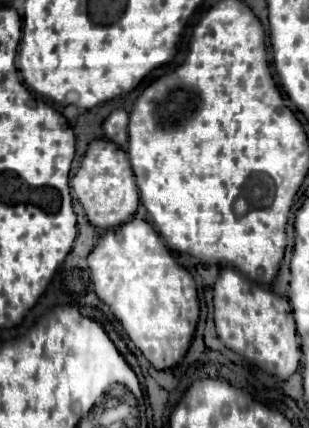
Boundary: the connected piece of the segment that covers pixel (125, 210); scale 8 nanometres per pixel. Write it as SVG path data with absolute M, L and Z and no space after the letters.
M110 139L90 141L86 155L82 157L82 163L70 181L70 187L80 199L90 223L104 231L126 223L136 213L140 203L138 187L134 181L134 171L130 169L128 155L120 145L116 145Z

